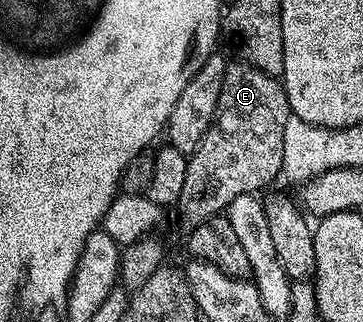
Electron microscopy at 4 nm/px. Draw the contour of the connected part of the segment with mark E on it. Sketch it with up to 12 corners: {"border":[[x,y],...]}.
{"border":[[226,65],[188,155],[182,231],[281,174],[285,87]]}

